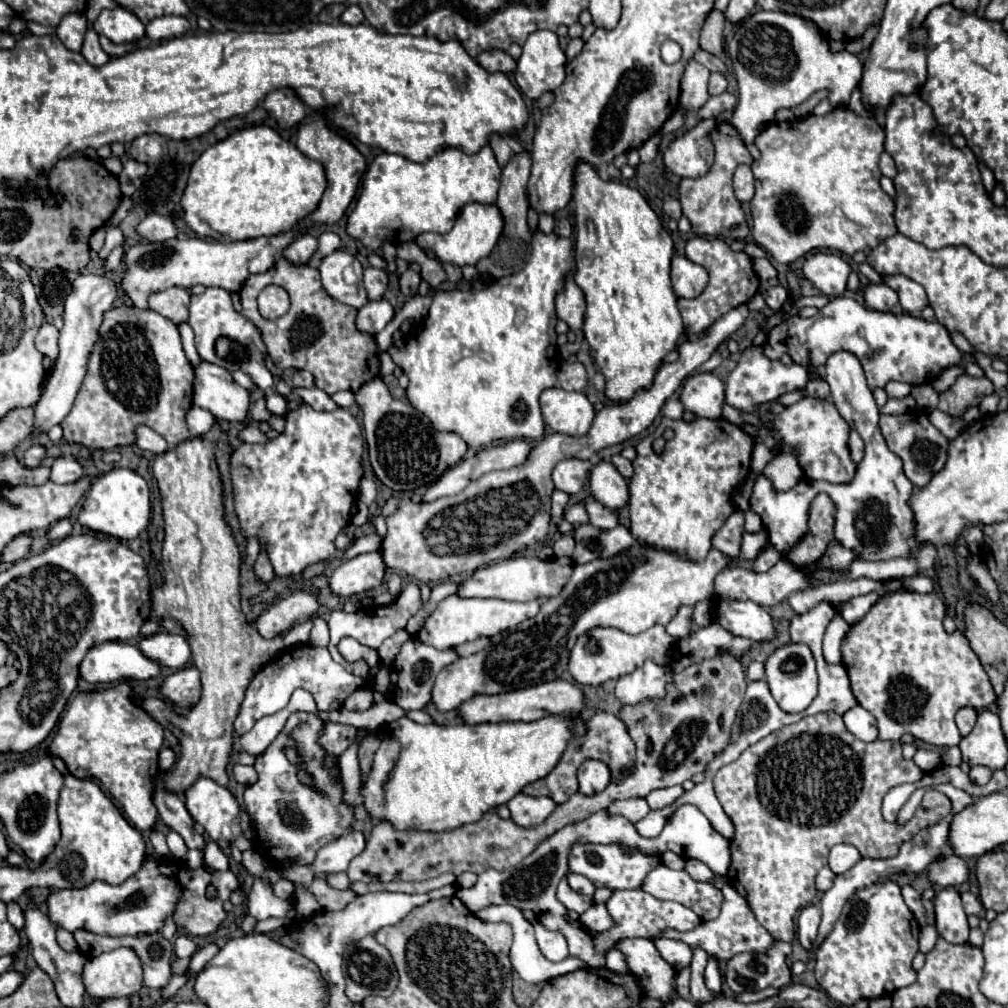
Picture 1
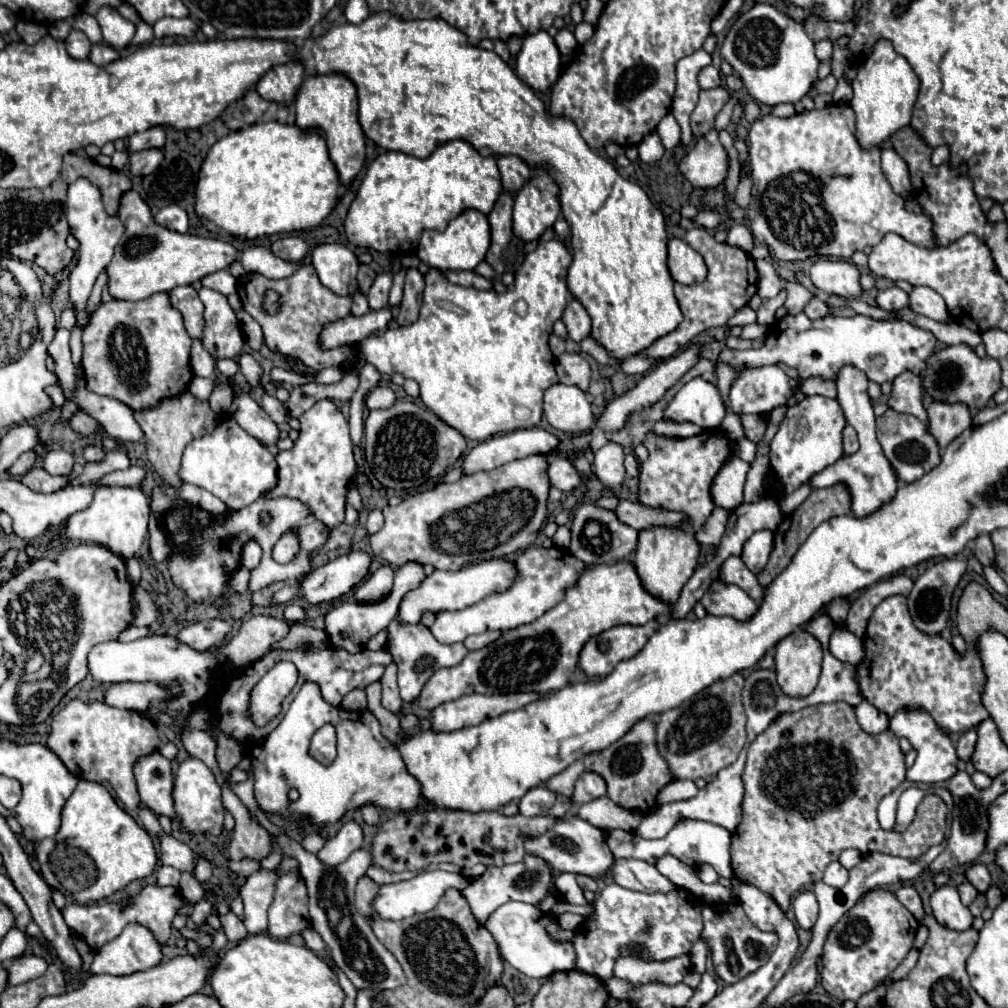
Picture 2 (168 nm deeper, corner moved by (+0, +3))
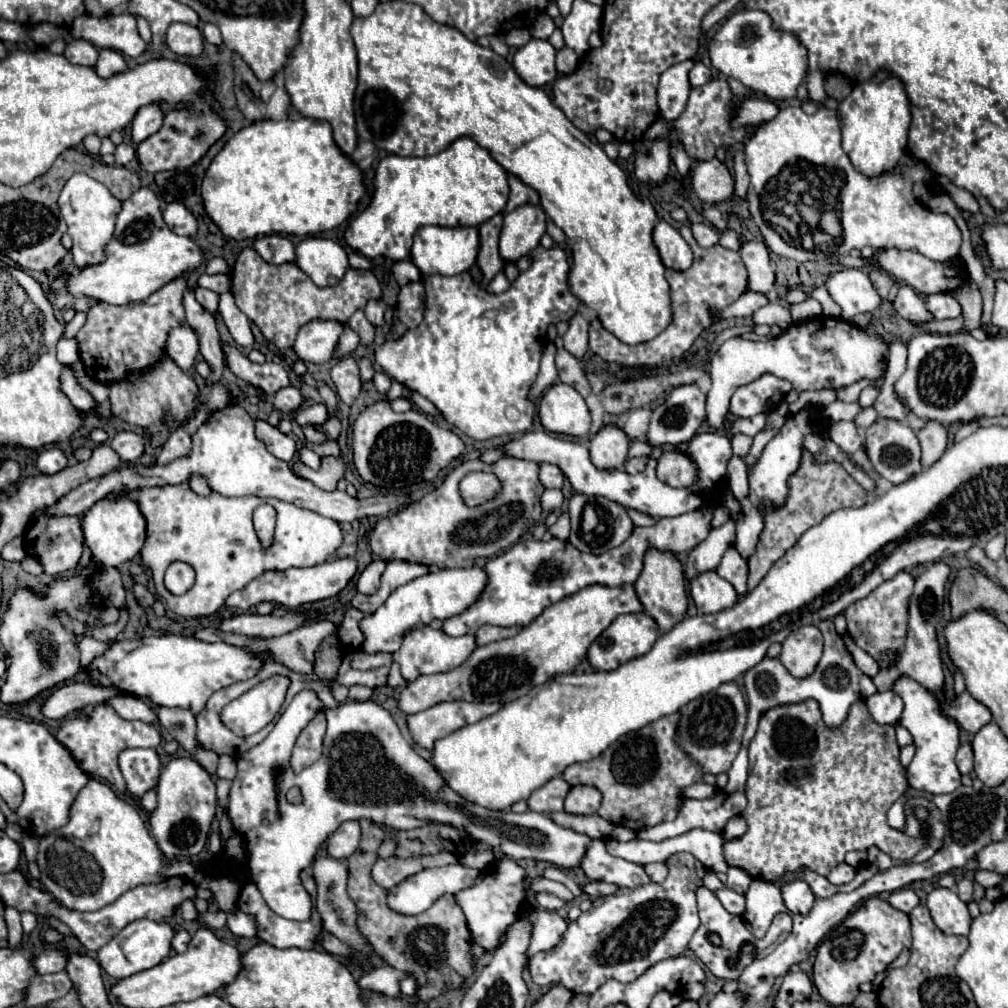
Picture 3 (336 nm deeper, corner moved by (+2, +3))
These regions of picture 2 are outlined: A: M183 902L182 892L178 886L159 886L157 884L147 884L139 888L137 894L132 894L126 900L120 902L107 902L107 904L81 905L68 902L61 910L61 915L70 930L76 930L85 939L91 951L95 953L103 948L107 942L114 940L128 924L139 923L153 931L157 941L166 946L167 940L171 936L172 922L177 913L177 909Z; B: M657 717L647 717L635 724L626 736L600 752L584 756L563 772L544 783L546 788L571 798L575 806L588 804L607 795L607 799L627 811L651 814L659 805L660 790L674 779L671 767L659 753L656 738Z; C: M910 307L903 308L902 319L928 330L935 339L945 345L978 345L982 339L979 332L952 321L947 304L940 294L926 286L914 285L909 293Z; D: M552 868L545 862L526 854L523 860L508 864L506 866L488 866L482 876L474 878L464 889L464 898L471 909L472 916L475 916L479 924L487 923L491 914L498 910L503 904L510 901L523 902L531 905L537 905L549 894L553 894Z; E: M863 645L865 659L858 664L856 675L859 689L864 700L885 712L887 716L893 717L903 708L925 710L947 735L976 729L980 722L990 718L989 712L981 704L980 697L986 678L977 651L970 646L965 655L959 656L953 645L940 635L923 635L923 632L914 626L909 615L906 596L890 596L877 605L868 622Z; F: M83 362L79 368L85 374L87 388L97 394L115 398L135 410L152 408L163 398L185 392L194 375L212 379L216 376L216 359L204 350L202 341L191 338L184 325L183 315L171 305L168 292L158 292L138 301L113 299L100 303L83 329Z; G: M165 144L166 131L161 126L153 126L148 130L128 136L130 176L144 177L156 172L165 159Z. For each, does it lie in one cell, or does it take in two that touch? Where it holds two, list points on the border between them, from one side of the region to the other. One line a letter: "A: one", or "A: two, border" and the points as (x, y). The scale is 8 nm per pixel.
A: one
B: two, border (606, 794), (604, 781), (594, 771), (584, 771), (574, 781), (571, 796)
C: two, border (910, 307), (912, 311), (925, 315), (928, 318), (941, 322), (951, 322)
D: one
E: one
F: two, border (194, 339), (189, 351), (189, 365), (194, 374)
G: two, border (163, 149), (161, 147), (148, 147), (130, 153)

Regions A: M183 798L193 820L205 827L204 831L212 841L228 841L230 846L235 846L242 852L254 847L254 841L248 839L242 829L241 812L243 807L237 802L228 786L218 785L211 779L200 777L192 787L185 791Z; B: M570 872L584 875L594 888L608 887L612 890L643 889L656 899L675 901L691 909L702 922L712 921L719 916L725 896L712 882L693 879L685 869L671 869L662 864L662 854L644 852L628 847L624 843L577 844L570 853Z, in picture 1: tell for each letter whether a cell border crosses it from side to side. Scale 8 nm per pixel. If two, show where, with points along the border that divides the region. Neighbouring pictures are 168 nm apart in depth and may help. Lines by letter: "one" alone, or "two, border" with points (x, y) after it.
A: one
B: two, border (661, 864), (642, 881), (640, 888)

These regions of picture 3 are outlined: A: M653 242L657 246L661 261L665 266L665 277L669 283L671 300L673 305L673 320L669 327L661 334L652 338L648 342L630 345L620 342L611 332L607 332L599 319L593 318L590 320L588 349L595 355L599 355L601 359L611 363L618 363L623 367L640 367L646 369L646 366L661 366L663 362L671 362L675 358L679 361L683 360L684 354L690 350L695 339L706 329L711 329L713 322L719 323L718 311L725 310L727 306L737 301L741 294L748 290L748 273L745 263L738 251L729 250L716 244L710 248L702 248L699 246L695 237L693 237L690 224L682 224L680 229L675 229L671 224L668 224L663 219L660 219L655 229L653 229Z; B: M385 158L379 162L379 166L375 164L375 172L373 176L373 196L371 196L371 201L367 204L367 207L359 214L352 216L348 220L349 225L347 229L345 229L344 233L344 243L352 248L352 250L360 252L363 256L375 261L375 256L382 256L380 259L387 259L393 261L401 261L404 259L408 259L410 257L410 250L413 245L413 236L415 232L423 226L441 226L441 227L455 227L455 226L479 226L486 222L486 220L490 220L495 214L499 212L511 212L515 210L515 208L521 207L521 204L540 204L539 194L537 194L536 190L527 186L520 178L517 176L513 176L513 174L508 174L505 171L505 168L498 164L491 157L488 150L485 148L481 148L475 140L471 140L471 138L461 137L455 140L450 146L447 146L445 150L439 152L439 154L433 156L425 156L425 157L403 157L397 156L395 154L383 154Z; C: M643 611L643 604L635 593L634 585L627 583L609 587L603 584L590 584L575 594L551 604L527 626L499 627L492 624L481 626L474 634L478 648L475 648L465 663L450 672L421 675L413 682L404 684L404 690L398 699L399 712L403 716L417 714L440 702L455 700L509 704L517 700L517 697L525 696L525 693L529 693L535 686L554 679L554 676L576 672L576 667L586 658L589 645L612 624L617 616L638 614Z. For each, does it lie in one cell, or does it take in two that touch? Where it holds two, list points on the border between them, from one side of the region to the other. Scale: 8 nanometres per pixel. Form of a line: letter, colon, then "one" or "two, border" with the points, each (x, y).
A: two, border (678, 229), (690, 247), (692, 263), (682, 271), (666, 269)
B: two, border (508, 174), (508, 195), (504, 211)
C: two, border (522, 626), (510, 637), (478, 646)

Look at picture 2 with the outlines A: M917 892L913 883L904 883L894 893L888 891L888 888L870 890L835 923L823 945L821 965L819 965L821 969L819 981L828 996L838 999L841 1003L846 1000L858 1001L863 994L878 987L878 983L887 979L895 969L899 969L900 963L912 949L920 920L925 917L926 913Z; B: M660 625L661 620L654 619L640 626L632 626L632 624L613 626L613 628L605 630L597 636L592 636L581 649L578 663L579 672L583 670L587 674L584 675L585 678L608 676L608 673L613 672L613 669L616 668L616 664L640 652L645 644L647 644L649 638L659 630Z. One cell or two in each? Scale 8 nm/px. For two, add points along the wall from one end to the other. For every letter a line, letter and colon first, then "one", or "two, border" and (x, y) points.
A: two, border (894, 893), (893, 895), (919, 921)
B: one

